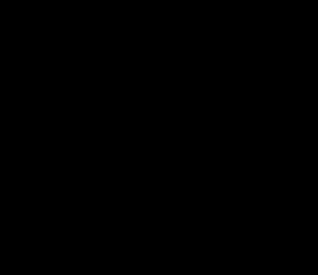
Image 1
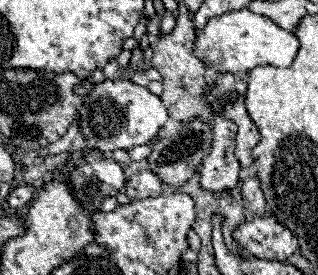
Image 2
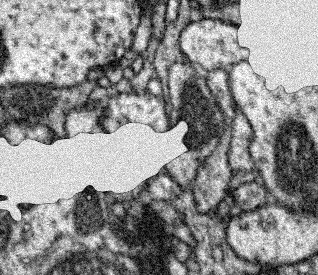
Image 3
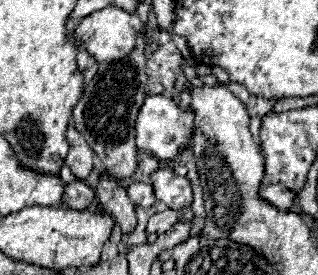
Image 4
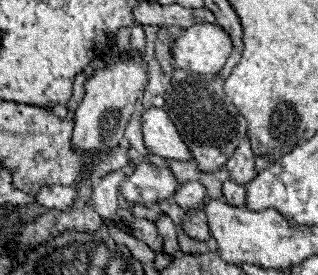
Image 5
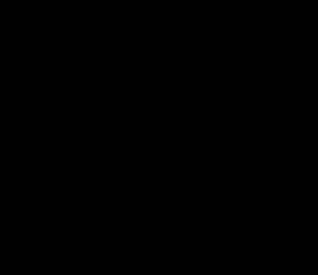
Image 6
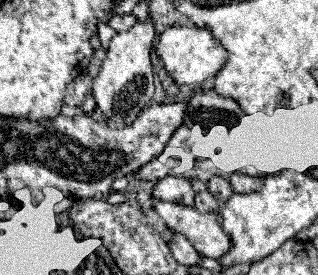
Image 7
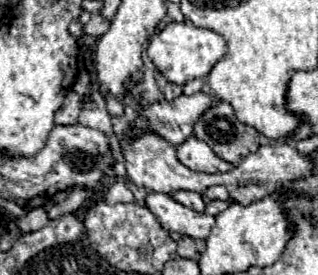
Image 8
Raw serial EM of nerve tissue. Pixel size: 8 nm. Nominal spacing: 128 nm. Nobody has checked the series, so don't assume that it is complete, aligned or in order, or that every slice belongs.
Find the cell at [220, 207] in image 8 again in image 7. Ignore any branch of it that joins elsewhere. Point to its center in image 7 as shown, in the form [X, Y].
[205, 202]

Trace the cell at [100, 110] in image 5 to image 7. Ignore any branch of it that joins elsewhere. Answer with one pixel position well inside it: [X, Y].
[127, 79]

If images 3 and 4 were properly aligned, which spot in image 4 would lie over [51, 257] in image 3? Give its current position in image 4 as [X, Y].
[263, 256]

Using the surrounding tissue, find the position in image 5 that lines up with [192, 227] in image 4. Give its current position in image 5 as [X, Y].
[121, 228]

